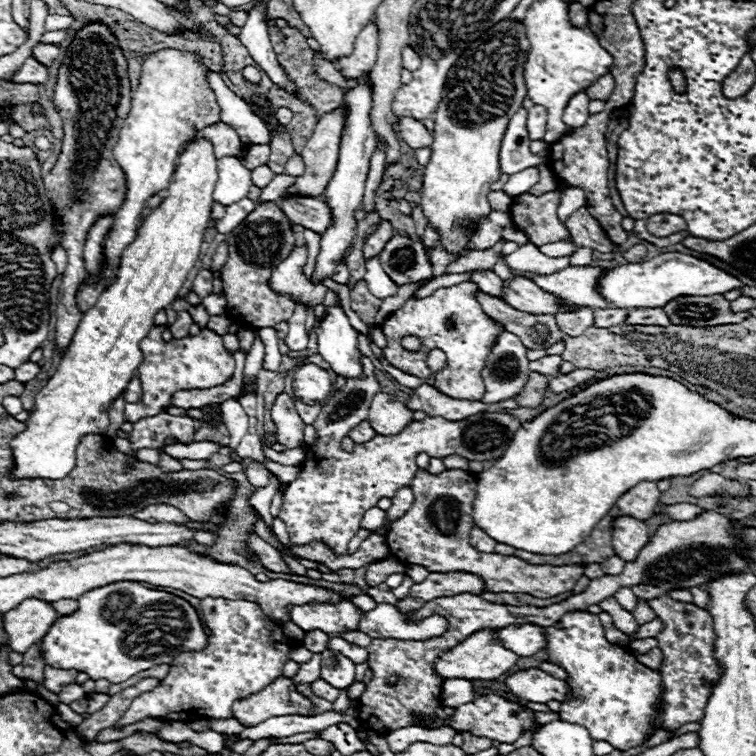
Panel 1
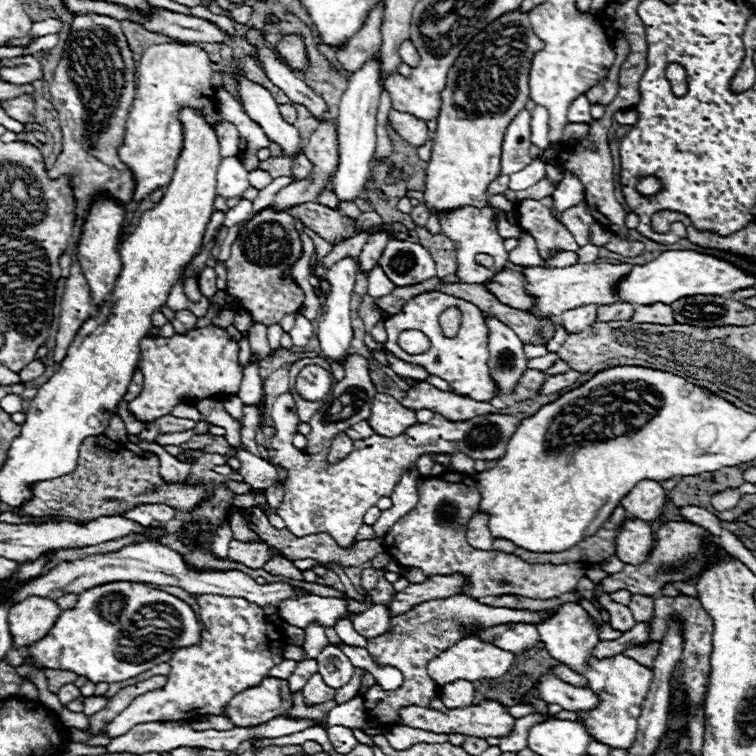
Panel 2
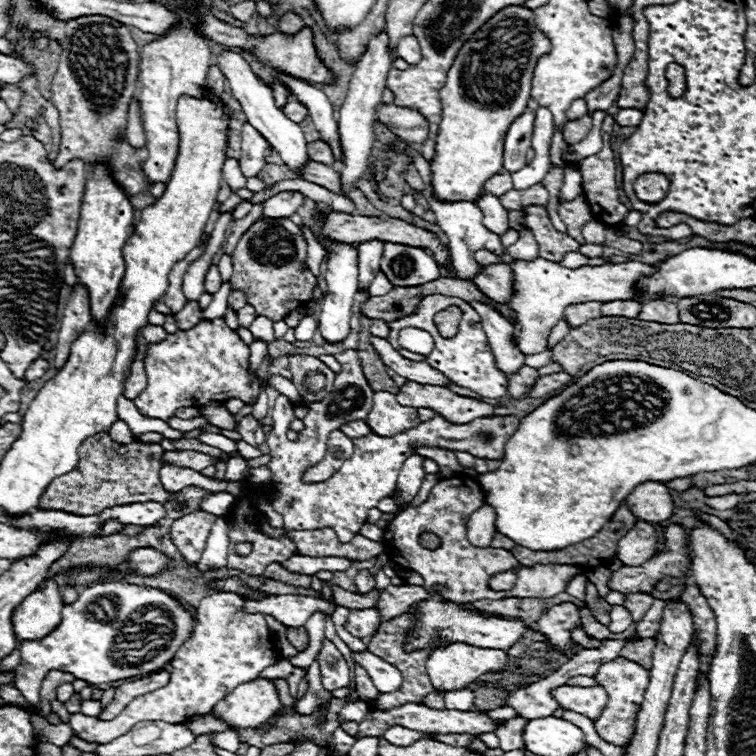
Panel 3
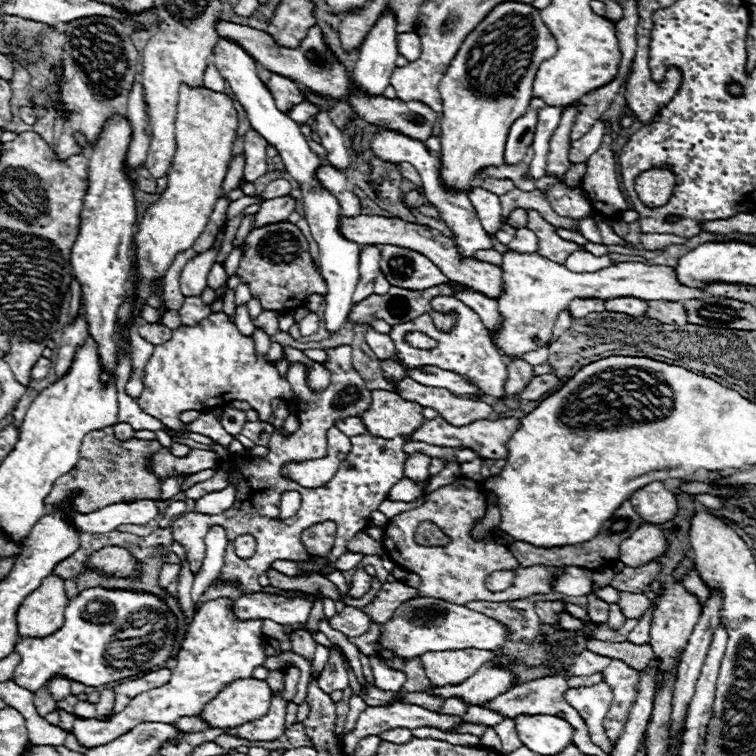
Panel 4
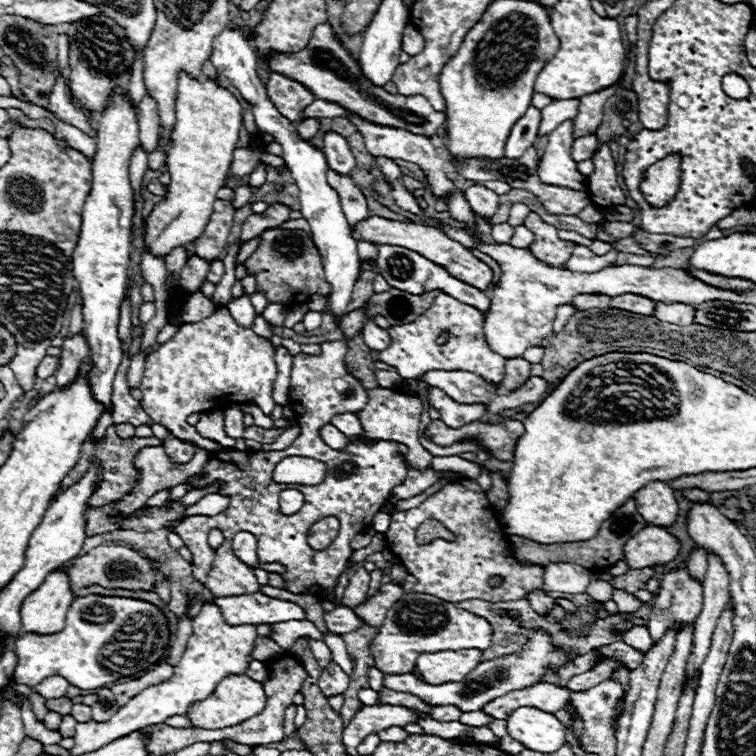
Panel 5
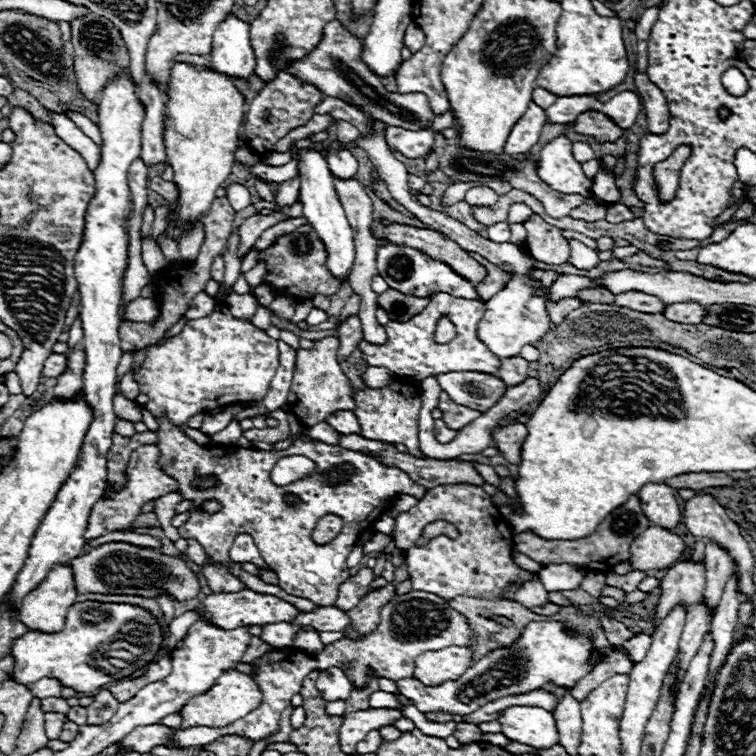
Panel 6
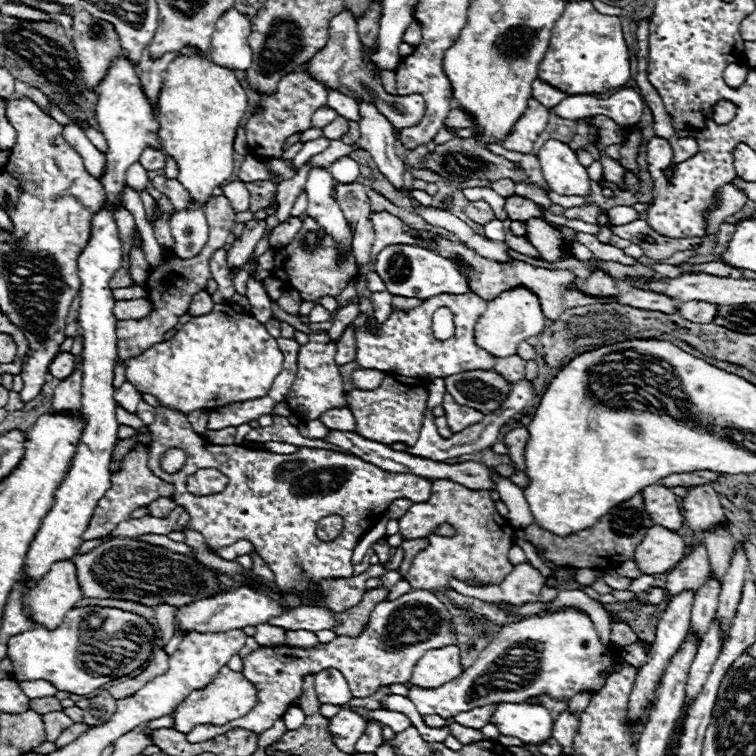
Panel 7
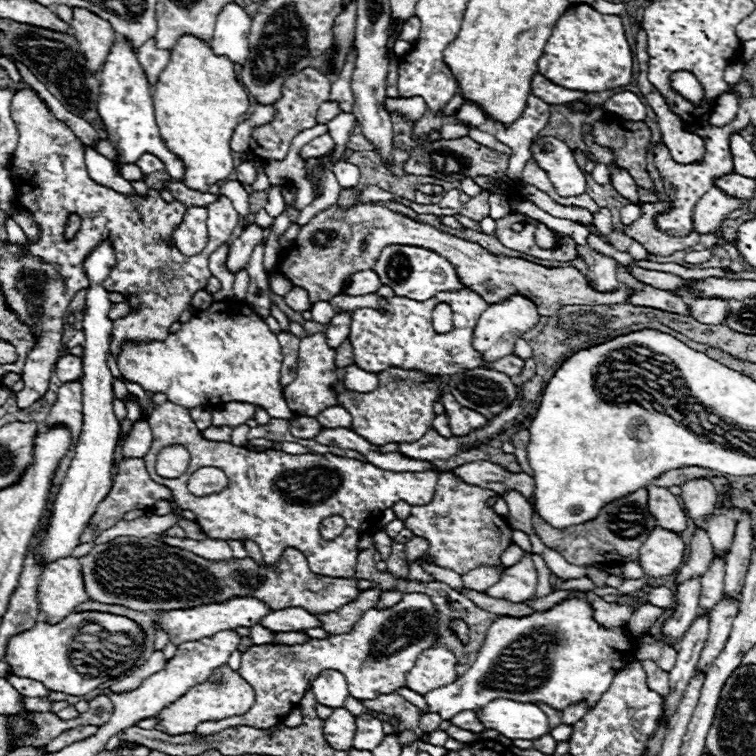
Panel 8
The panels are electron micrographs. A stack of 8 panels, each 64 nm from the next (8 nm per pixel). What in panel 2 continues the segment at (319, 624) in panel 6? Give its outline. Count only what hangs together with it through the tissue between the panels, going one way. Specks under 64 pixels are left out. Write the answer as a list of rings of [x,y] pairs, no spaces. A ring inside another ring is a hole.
[[[374,604],[366,612],[352,614],[350,620],[352,620],[352,628],[358,634],[362,634],[364,638],[372,638],[372,636],[380,636],[382,632],[388,630],[390,614],[388,614],[388,608],[384,604]]]

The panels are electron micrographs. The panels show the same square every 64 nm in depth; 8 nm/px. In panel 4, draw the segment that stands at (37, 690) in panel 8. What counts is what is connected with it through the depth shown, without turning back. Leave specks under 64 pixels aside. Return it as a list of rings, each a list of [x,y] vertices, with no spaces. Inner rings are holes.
[[[52,678],[48,682],[48,692],[52,694],[52,698],[66,698],[70,694],[70,680],[66,678]]]

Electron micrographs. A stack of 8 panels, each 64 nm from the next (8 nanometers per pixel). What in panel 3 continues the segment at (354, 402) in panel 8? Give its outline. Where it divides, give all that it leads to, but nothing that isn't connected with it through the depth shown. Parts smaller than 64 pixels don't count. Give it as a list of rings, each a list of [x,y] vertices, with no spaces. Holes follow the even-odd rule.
[[[374,392],[374,406],[366,416],[366,424],[378,436],[396,436],[420,424],[418,408],[398,404],[396,396],[390,392]],[[410,456],[410,460],[404,462],[398,478],[398,488],[402,492],[402,498],[396,498],[396,502],[410,502],[418,494],[420,484],[426,476],[422,464],[424,464],[422,456]]]

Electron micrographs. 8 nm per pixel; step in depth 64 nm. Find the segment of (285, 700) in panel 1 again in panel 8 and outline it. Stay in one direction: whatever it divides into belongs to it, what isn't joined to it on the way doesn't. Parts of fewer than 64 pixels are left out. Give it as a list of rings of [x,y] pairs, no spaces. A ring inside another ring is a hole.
[[[224,664],[222,668],[218,668],[210,676],[210,680],[206,680],[202,684],[196,684],[184,696],[174,700],[174,704],[164,708],[156,716],[156,720],[158,720],[156,730],[166,732],[170,736],[190,734],[190,732],[194,732],[206,720],[220,720],[220,718],[226,718],[226,716],[244,714],[252,704],[254,704],[254,688],[236,670],[232,670],[230,666]]]

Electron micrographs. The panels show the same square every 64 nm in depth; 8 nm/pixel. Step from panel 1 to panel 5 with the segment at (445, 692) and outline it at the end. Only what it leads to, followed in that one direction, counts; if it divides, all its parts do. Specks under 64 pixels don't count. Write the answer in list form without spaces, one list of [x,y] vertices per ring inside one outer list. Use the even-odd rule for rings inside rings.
[[[446,706],[446,708],[432,708],[430,712],[430,718],[432,720],[438,720],[438,722],[452,722],[452,720],[458,720],[462,716],[462,712],[454,706]]]

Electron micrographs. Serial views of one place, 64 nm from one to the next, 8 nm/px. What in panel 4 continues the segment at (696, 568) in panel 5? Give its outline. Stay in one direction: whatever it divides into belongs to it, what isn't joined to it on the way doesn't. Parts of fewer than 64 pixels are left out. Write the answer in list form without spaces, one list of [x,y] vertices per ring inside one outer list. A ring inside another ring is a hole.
[[[694,564],[690,566],[688,574],[684,576],[684,586],[686,586],[690,592],[694,592],[694,594],[700,598],[700,602],[704,604],[704,600],[706,600],[706,596],[708,596],[708,588],[706,588],[706,582],[700,578],[700,574],[698,574],[698,570],[696,570]]]

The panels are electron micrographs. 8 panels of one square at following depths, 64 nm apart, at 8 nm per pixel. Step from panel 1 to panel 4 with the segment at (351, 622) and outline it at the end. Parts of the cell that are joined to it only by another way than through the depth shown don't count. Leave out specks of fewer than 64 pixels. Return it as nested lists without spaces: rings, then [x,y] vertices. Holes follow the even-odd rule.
[[[248,594],[232,602],[236,620],[274,620],[278,624],[306,622],[312,604],[300,598],[282,598],[272,594]]]

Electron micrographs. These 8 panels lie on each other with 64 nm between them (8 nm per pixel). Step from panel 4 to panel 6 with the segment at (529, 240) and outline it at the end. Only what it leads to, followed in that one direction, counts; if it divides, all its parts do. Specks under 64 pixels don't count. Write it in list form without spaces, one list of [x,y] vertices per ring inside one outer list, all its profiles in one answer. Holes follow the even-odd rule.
[[[513,223],[509,226],[511,231],[511,238],[509,242],[518,246],[525,244],[527,239],[527,232],[524,225],[521,223]]]

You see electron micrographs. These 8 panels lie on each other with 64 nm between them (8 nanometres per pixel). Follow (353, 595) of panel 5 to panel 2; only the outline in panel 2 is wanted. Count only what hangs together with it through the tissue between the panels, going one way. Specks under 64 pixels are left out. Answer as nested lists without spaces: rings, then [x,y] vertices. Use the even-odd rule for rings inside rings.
[[[366,568],[362,570],[362,576],[360,576],[360,584],[364,590],[374,590],[376,588],[376,582],[380,576],[384,576],[388,568],[382,568],[382,570],[374,570],[374,568]]]

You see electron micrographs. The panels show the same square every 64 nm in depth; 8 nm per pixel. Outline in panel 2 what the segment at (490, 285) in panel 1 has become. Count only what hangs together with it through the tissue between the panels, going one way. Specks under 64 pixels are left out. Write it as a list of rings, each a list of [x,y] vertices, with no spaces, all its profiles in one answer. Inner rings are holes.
[[[464,206],[464,208],[456,208],[450,212],[442,212],[436,214],[440,220],[440,228],[442,232],[454,242],[456,248],[456,260],[458,260],[458,280],[466,282],[466,284],[484,284],[486,280],[492,280],[494,272],[476,264],[474,256],[478,252],[486,252],[492,254],[496,264],[502,264],[506,260],[506,250],[504,250],[504,240],[498,236],[496,232],[496,224],[492,220],[492,210],[490,208],[474,208],[474,206]]]

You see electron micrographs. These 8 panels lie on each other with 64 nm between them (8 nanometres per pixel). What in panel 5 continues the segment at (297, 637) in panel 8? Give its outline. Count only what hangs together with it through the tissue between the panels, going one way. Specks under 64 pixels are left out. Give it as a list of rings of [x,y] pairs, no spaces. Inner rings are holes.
[[[306,638],[306,640],[310,644],[310,650],[312,650],[314,658],[318,660],[318,664],[326,666],[330,662],[330,650],[328,650],[328,646],[322,640],[314,640],[314,638]]]

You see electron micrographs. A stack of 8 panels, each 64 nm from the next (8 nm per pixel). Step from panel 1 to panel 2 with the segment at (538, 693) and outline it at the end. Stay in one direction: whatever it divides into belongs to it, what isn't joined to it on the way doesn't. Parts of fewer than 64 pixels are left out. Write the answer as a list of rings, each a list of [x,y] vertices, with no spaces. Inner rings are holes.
[[[546,674],[536,684],[540,688],[540,696],[550,704],[560,704],[564,710],[582,710],[590,712],[598,706],[598,694],[590,688],[578,688],[558,680],[552,674]]]

